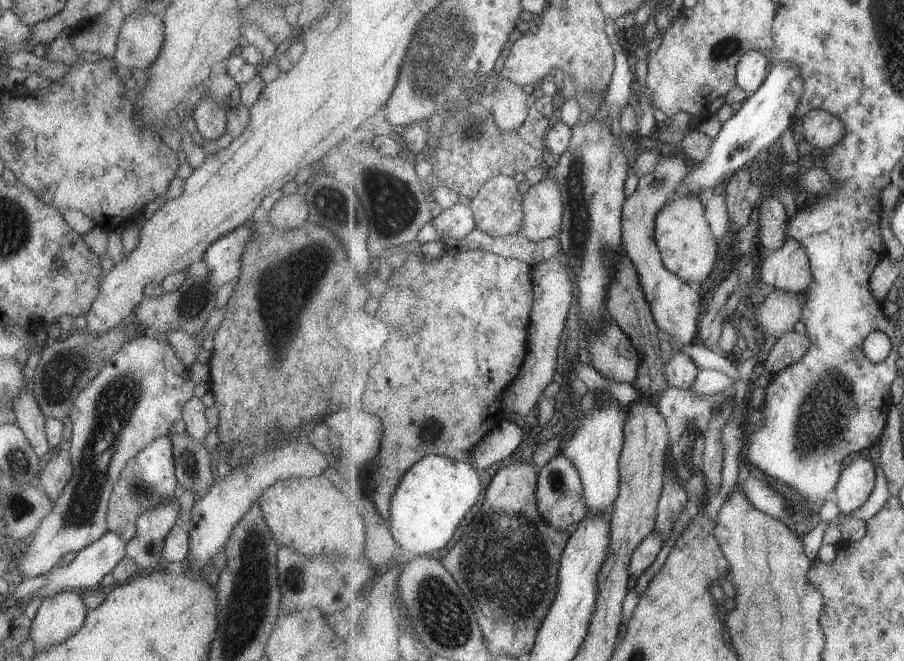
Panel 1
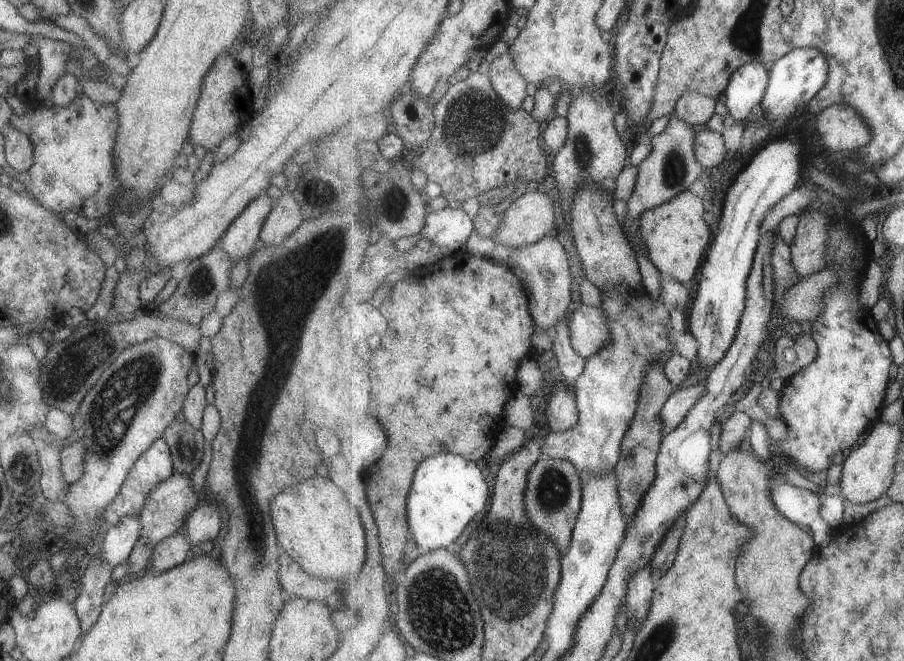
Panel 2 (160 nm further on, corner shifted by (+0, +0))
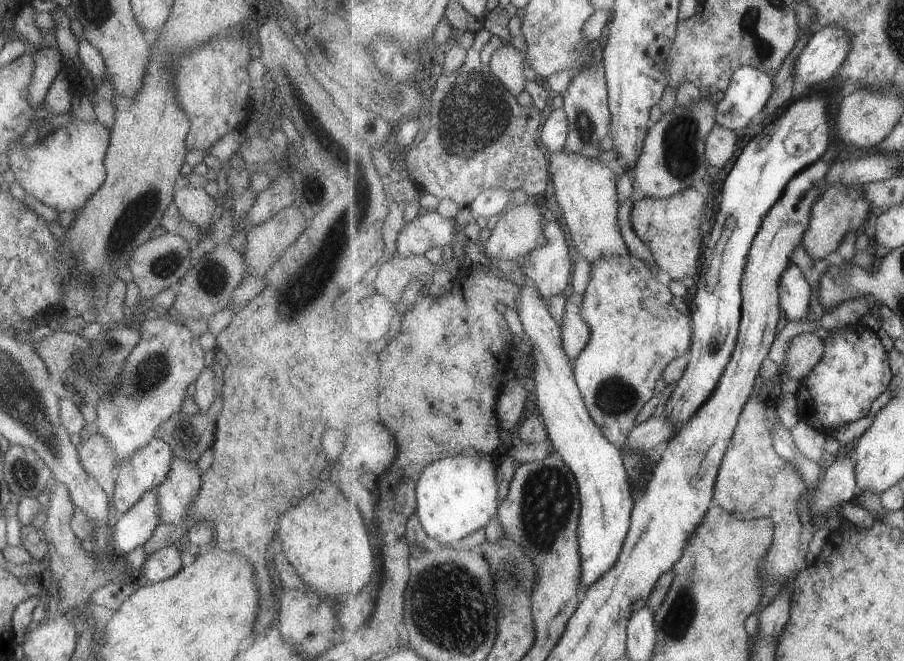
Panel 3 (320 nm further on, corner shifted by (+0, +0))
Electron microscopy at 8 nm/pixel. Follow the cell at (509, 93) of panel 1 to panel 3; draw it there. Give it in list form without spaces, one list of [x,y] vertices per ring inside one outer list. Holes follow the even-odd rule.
[[[505,43],[496,50],[490,62],[495,76],[498,76],[515,95],[525,90],[526,79],[523,72],[525,58],[523,57],[517,48]]]

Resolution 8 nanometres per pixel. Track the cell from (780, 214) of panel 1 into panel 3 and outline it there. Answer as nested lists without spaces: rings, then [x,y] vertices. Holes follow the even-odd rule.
[[[795,263],[783,273],[780,282],[780,303],[791,321],[805,321],[811,312],[813,288],[801,272],[801,267]]]

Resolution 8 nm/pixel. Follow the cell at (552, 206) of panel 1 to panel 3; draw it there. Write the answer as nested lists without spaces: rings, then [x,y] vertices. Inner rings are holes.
[[[533,202],[510,207],[499,218],[485,242],[486,252],[494,262],[517,260],[545,242],[544,230],[541,212]]]

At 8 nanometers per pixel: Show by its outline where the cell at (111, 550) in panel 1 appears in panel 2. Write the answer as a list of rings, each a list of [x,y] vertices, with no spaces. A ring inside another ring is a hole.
[[[125,515],[117,524],[110,526],[103,537],[99,555],[113,567],[124,563],[140,538],[140,524],[138,515]]]

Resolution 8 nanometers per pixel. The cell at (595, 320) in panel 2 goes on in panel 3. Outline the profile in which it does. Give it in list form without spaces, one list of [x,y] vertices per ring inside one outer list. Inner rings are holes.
[[[573,293],[567,301],[564,314],[564,349],[574,362],[591,338],[590,324],[582,315],[582,294]]]

